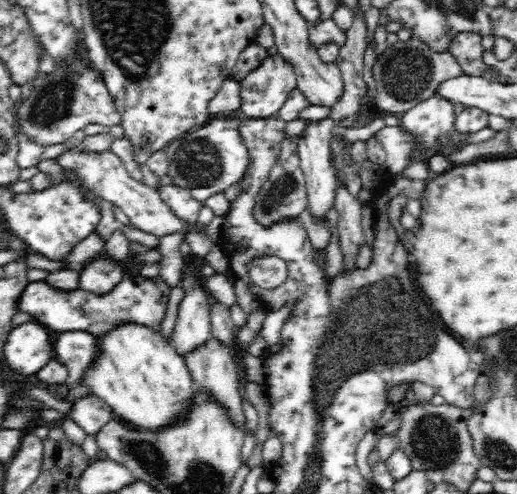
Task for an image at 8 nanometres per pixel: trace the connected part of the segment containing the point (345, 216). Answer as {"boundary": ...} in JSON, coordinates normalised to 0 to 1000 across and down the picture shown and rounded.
{"boundary":[[[652,356],[644,419],[656,431],[658,494],[665,506],[665,518],[677,528],[704,488],[702,464],[698,462],[700,417],[702,413],[687,403],[687,395],[675,387],[667,370],[656,366]]]}

